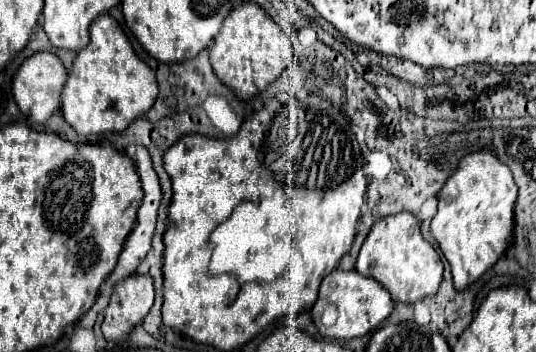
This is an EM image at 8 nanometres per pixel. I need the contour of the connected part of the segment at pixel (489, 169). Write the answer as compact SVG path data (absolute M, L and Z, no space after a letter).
M491 152L467 154L439 192L439 208L431 222L431 234L451 264L453 284L465 290L479 280L509 248L513 234L513 208L519 188L511 170Z

